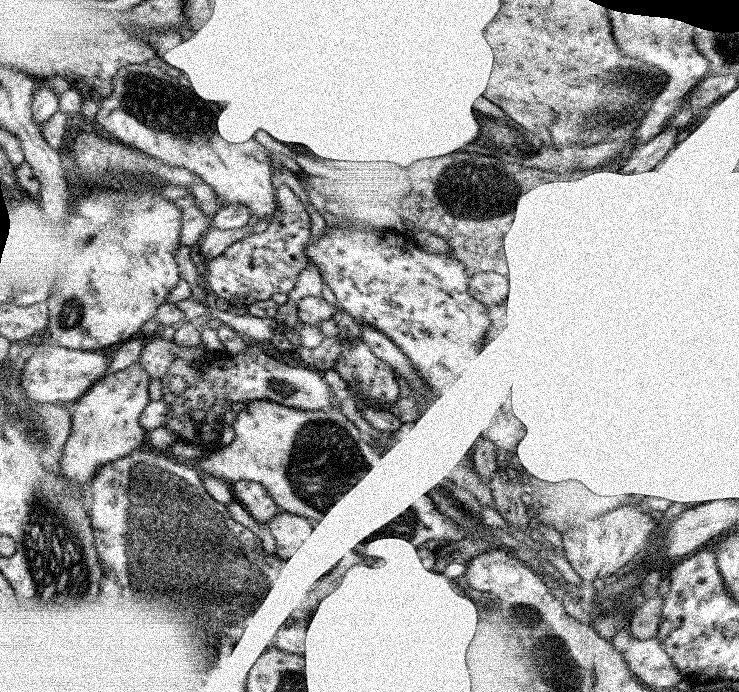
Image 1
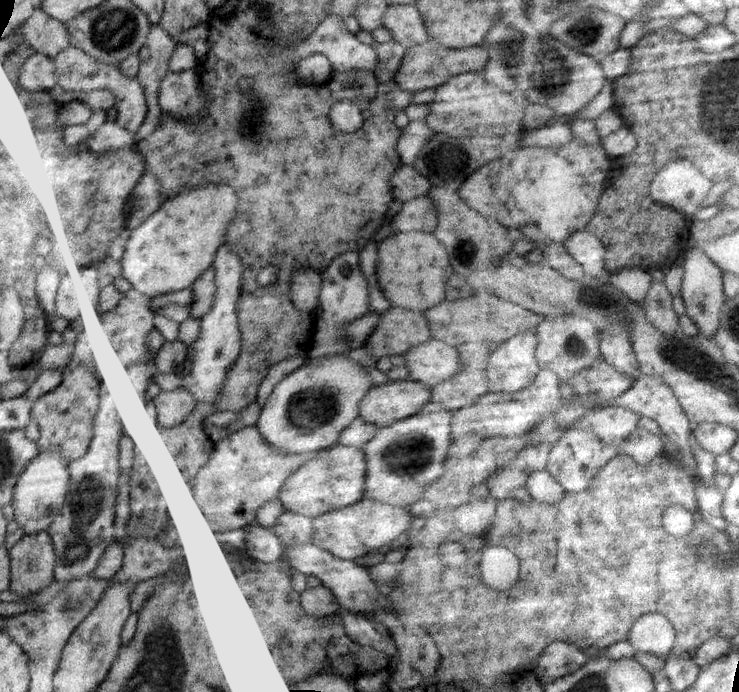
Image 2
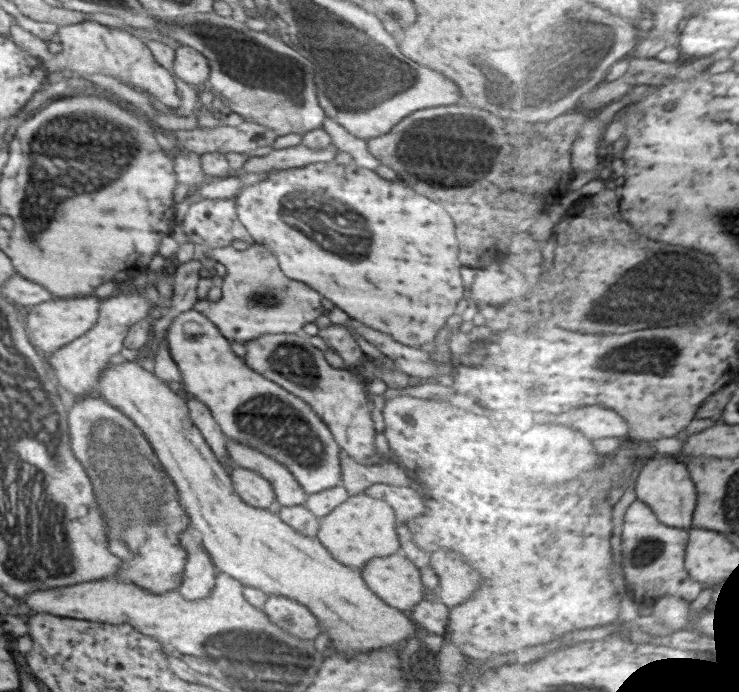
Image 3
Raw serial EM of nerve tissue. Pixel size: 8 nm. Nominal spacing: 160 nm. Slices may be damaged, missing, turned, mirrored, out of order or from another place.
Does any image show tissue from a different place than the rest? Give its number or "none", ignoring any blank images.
2

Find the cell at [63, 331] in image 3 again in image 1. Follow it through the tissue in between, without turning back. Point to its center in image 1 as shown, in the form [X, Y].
[55, 375]

